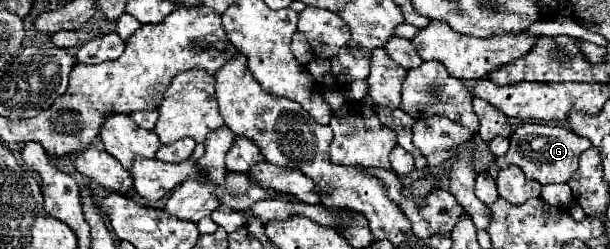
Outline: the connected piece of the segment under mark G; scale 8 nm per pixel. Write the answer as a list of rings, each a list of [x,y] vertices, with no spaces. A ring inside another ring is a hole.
[[[527,123],[527,125],[517,127],[513,135],[509,137],[509,143],[511,143],[509,151],[497,159],[497,165],[499,167],[517,165],[523,169],[527,179],[539,181],[541,185],[567,183],[569,177],[577,169],[581,153],[591,147],[591,141],[571,133],[565,127],[555,127],[555,125],[549,127],[549,125],[539,125],[539,123]]]

